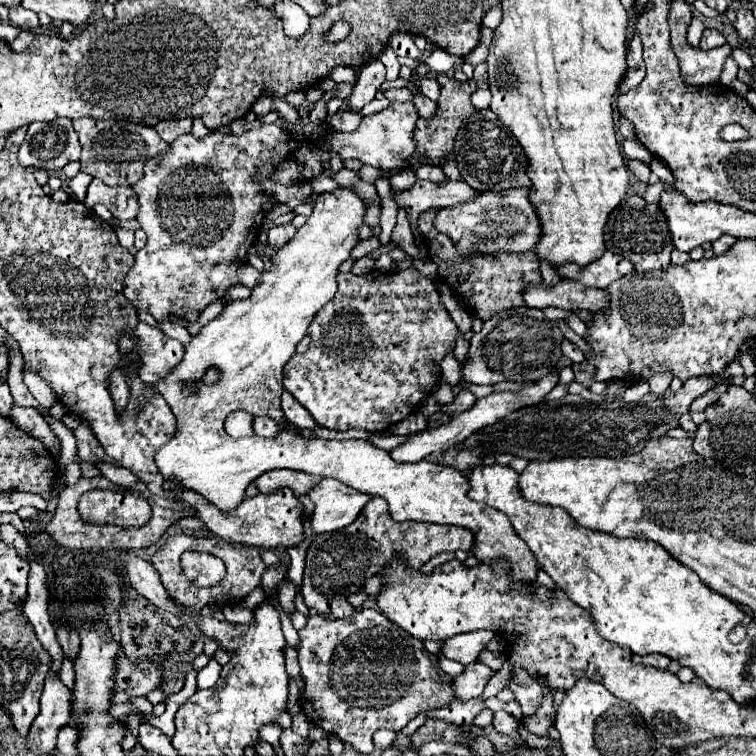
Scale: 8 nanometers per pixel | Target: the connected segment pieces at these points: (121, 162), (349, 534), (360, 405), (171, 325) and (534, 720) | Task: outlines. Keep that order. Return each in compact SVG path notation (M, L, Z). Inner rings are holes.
M79 118L73 120L73 128L83 146L81 170L91 174L93 178L103 180L109 186L133 186L143 176L143 164L151 156L157 156L167 148L167 142L159 138L155 128L145 124L133 124L125 120Z
M371 496L353 524L339 532L315 536L307 550L301 594L309 608L315 608L321 614L333 614L335 618L347 618L355 612L355 608L349 606L345 598L337 598L337 594L359 592L361 584L373 574L381 572L393 554L403 554L411 568L421 568L435 554L455 550L471 552L471 548L473 534L467 528L437 526L425 522L395 522L385 500L381 496Z
M413 266L405 270L379 272L365 276L353 274L353 290L337 292L309 324L309 350L295 354L283 372L283 386L289 390L315 418L315 422L329 430L387 430L405 416L413 414L423 398L429 396L441 380L441 360L453 350L457 338L457 324L441 302L435 282L421 276Z
M177 322L159 323L158 328L165 332L167 336L171 336L171 338L179 340L181 344L187 344L187 342L191 342L191 334L187 332L187 328L185 328L185 326L181 326L181 324L177 324Z
M539 680L539 686L543 688L543 702L537 708L535 714L531 716L523 716L523 728L535 736L547 736L549 728L553 726L555 720L555 708L553 708L553 694L551 688L547 688L549 684L545 680Z

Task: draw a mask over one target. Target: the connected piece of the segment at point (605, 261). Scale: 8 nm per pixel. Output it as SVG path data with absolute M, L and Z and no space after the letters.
M605 252L601 258L593 260L587 266L579 266L579 264L559 264L555 268L557 274L561 274L563 278L571 278L571 280L579 280L583 286L591 286L591 288L607 288L611 282L615 282L617 278L633 272L633 264L625 258L619 258L613 252Z

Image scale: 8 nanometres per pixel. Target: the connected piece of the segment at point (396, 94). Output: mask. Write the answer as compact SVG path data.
M389 88L389 90L385 90L385 98L397 100L397 102L407 102L407 100L413 100L413 92L409 88Z

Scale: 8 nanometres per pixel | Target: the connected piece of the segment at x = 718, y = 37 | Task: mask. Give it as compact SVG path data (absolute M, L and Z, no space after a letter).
M705 30L699 48L701 48L701 50L711 50L711 48L723 46L725 42L727 42L727 40L725 40L725 36L723 36L719 30Z

